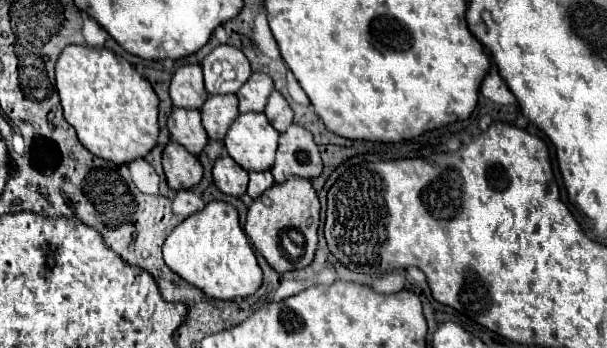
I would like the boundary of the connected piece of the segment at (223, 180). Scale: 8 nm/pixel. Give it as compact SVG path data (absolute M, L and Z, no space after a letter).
M220 156L214 164L212 170L214 176L214 184L230 196L242 196L246 192L248 186L248 172L244 168L240 168L234 160L230 160L230 156Z

